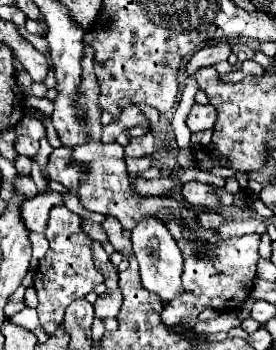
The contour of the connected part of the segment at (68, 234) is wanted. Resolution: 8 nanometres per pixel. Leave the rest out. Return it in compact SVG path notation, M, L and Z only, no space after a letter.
M54 206L50 210L46 238L50 242L50 250L38 264L38 274L34 276L34 288L38 292L40 304L36 306L40 326L48 334L52 334L58 324L64 320L64 310L78 298L84 298L88 292L94 290L96 284L102 284L102 274L94 268L92 250L90 250L90 236L82 230L80 216L70 212L66 206Z

